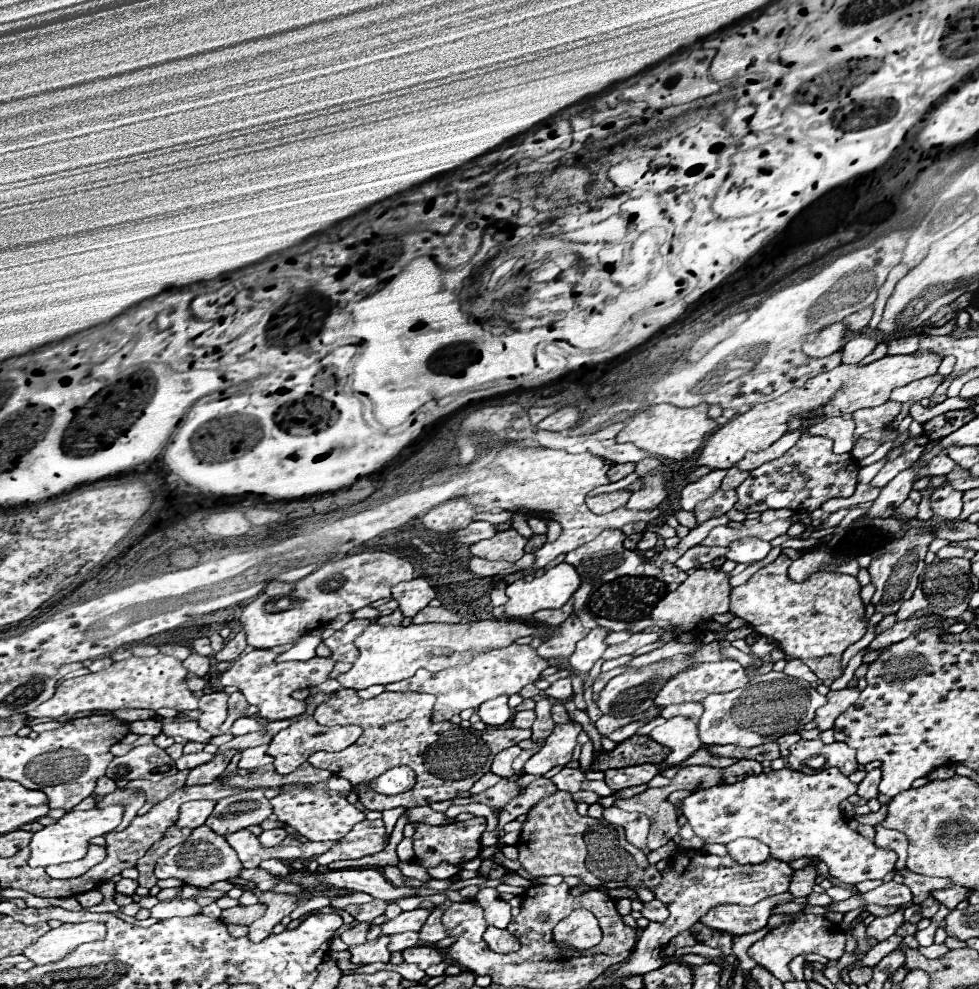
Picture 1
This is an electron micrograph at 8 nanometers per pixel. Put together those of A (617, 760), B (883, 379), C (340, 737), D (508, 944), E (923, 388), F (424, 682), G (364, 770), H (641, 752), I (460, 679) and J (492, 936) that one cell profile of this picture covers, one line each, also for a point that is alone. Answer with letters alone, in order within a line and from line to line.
A H
B
C
D J
E
F I
G

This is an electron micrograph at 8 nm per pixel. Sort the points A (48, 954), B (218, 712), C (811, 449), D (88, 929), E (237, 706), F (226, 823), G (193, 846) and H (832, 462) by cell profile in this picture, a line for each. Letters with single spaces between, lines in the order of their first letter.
A D
B
C H
E
F
G

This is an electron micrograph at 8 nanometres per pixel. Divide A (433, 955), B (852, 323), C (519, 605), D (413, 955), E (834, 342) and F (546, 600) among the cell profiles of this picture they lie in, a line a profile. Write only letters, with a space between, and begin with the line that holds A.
A D
B
C F
E

